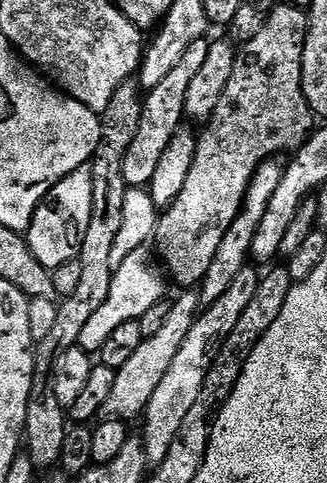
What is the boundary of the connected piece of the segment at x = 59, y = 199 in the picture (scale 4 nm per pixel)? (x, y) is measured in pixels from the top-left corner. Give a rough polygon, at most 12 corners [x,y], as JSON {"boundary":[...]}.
{"boundary":[[72,170],[24,235],[53,270],[77,260],[92,219],[92,170]]}

